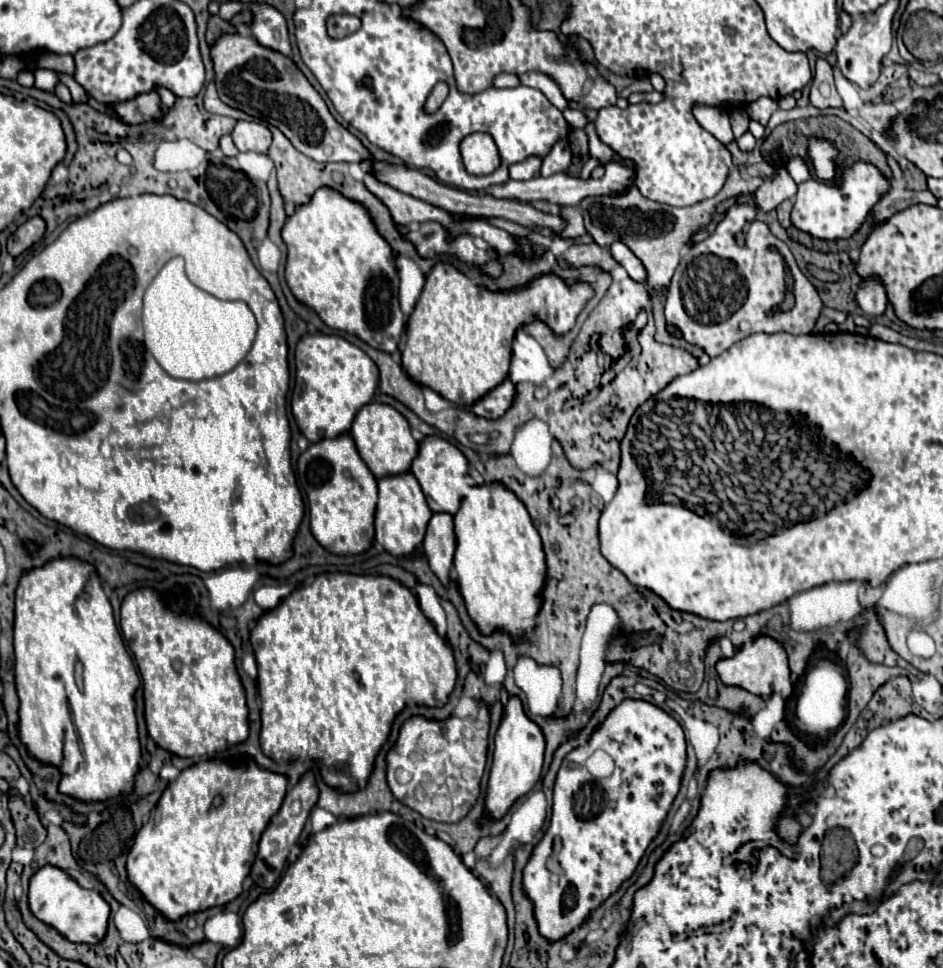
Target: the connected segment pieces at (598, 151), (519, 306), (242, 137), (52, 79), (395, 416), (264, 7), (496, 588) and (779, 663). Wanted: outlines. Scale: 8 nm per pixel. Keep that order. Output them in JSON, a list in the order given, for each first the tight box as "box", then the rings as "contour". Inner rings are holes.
[{"box":[584,123,616,164],"contour":[[[589,123],[588,125],[585,126],[584,130],[590,140],[589,144],[589,153],[591,153],[590,155],[595,156],[595,158],[597,158],[598,160],[601,160],[603,164],[610,162],[616,153],[599,140],[594,125],[592,123]]]},{"box":[403,262,593,406],"contour":[[[437,262],[427,274],[423,292],[405,324],[403,366],[423,386],[469,406],[507,376],[511,342],[519,326],[539,318],[557,334],[565,334],[593,296],[593,284],[567,284],[553,272],[535,276],[523,288],[493,292],[467,278],[451,262]]]},{"box":[233,120,271,152],"contour":[[[239,120],[233,130],[233,142],[241,152],[255,150],[255,152],[267,152],[271,144],[271,132],[267,126],[259,122],[245,122]]]},{"box":[35,68,57,90],"contour":[[[37,68],[35,72],[35,86],[41,88],[41,90],[53,90],[55,84],[57,84],[57,76],[53,70],[47,70],[47,68]]]},{"box":[349,402,419,478],"contour":[[[371,402],[371,404],[363,406],[357,412],[349,434],[355,440],[357,452],[361,454],[361,458],[365,460],[365,464],[369,466],[369,470],[377,478],[383,478],[383,476],[389,476],[389,474],[407,472],[409,466],[411,466],[411,460],[417,454],[417,446],[419,446],[417,440],[411,436],[409,422],[403,418],[403,414],[399,414],[389,404]]]},{"box":[249,2,291,56],"contour":[[[251,2],[249,10],[253,14],[251,32],[257,38],[257,42],[289,56],[291,46],[289,46],[289,34],[283,14],[277,8],[263,2]]]},{"box":[453,484,545,638],"contour":[[[477,484],[469,488],[467,496],[461,498],[461,508],[453,516],[455,522],[455,572],[459,590],[465,598],[469,616],[475,620],[483,634],[491,634],[495,628],[503,628],[517,638],[525,628],[533,626],[535,616],[541,608],[541,588],[545,584],[545,554],[541,538],[527,514],[525,504],[505,488],[505,484]]]},{"box":[715,636,791,698],"contour":[[[757,636],[751,642],[743,644],[743,648],[737,648],[735,654],[731,658],[721,658],[715,664],[719,678],[725,684],[731,686],[741,686],[753,694],[773,694],[773,692],[781,692],[783,698],[791,696],[791,680],[789,680],[789,666],[787,666],[787,656],[785,656],[785,648],[779,640],[771,638],[771,636]]]}]

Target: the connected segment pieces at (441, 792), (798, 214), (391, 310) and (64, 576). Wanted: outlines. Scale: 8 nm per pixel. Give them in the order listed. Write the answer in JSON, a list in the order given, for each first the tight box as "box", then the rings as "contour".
[{"box":[387,700,489,822],"contour":[[[479,700],[477,718],[459,718],[451,714],[445,720],[429,720],[425,716],[411,716],[399,728],[397,742],[387,752],[387,784],[391,794],[405,806],[419,812],[423,818],[437,822],[459,822],[463,820],[481,794],[481,776],[487,764],[487,744],[489,744],[489,708]]]},{"box":[791,162,891,240],"contour":[[[857,162],[843,170],[837,184],[825,184],[815,178],[801,182],[795,196],[795,206],[791,212],[791,222],[803,232],[809,232],[815,238],[835,240],[849,238],[863,224],[867,212],[891,190],[891,180],[885,178],[875,166]]]},{"box":[281,188,405,354],"contour":[[[317,188],[317,192],[309,198],[309,204],[297,206],[295,214],[287,218],[281,236],[287,246],[285,278],[295,298],[313,308],[327,326],[355,334],[371,348],[383,350],[387,354],[395,352],[405,322],[397,300],[399,274],[393,250],[389,242],[379,234],[371,212],[363,204],[345,198],[335,188]]]},{"box":[15,558,141,802],"contour":[[[55,558],[49,560],[47,564],[39,568],[25,570],[17,592],[15,592],[15,684],[17,684],[17,694],[21,700],[19,708],[19,736],[23,744],[27,744],[29,754],[43,760],[45,764],[59,766],[61,770],[61,784],[59,790],[65,794],[71,794],[79,800],[95,802],[95,800],[105,800],[123,792],[131,792],[133,786],[133,776],[139,768],[139,758],[141,758],[141,748],[139,748],[139,738],[137,738],[137,716],[135,716],[135,690],[139,686],[139,674],[135,670],[135,664],[125,648],[125,642],[117,630],[115,618],[113,618],[113,608],[109,598],[105,596],[105,590],[101,586],[101,578],[97,572],[93,572],[93,564],[85,564],[85,560],[73,560],[73,558]]]}]

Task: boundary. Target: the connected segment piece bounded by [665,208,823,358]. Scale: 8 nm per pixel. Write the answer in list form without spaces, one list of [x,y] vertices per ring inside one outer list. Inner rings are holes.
[[[729,208],[725,218],[717,224],[715,232],[707,240],[695,244],[681,258],[681,264],[677,266],[677,272],[673,274],[673,280],[669,284],[667,302],[665,302],[667,324],[679,328],[687,342],[703,348],[711,358],[719,356],[721,352],[731,348],[735,342],[743,340],[745,336],[751,336],[757,332],[809,334],[823,308],[817,288],[801,274],[789,248],[775,250],[779,252],[777,258],[781,260],[777,260],[775,276],[773,276],[773,268],[765,266],[765,262],[769,264],[765,256],[753,254],[751,250],[741,250],[741,246],[735,244],[733,210],[737,208]],[[785,264],[791,266],[795,306],[789,312],[779,312],[769,316],[769,310],[781,304],[787,294]]]

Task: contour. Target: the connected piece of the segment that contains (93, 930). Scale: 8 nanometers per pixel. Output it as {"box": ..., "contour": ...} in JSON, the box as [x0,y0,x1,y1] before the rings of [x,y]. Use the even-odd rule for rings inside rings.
{"box":[29,864,111,944],"contour":[[[47,864],[31,876],[29,906],[41,922],[57,928],[57,932],[61,932],[71,942],[99,944],[107,934],[111,906],[103,900],[103,896],[97,890],[81,888],[63,868]]]}

